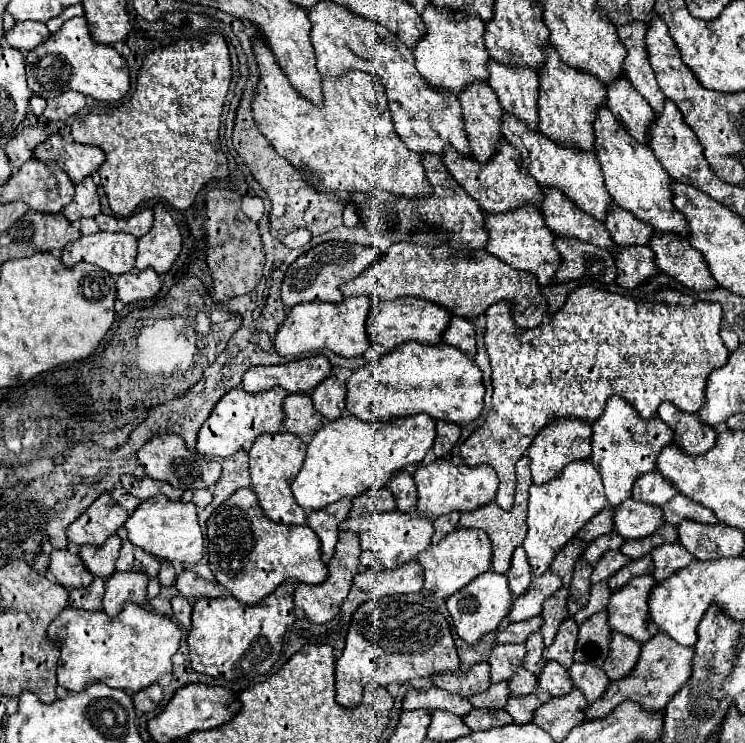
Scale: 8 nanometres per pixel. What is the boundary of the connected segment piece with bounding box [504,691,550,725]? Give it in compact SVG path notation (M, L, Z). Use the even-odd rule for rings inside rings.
M544 691L530 693L528 697L510 697L504 711L512 715L516 725L522 725L532 721L532 713L536 711L536 707L540 707L548 699L550 699L550 693L544 693Z

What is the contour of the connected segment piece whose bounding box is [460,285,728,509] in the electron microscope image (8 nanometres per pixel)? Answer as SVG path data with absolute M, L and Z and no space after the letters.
M580 285L568 295L560 311L550 315L548 323L536 329L516 329L516 323L512 321L512 305L508 305L508 301L498 301L486 313L484 335L492 365L493 407L484 425L472 431L460 445L464 465L476 467L486 463L496 469L500 479L496 503L502 509L510 509L516 487L514 465L526 453L538 431L548 425L550 417L578 417L592 423L602 415L610 395L622 395L644 419L654 417L662 401L672 401L678 409L696 413L704 405L708 375L728 361L728 349L718 335L722 319L719 303L692 299L672 287L658 289L648 295L646 301L634 301L630 295Z

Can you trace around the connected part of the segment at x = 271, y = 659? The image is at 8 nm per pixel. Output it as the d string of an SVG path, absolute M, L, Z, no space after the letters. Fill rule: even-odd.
M286 581L260 601L260 605L244 605L236 597L200 597L192 611L192 629L188 635L190 665L198 673L212 677L222 677L226 681L236 681L240 677L256 677L268 673L278 661L286 633L294 625L294 603L292 603L294 583Z

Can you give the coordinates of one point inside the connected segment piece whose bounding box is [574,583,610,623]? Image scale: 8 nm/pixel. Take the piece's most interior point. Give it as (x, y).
(599, 594)

